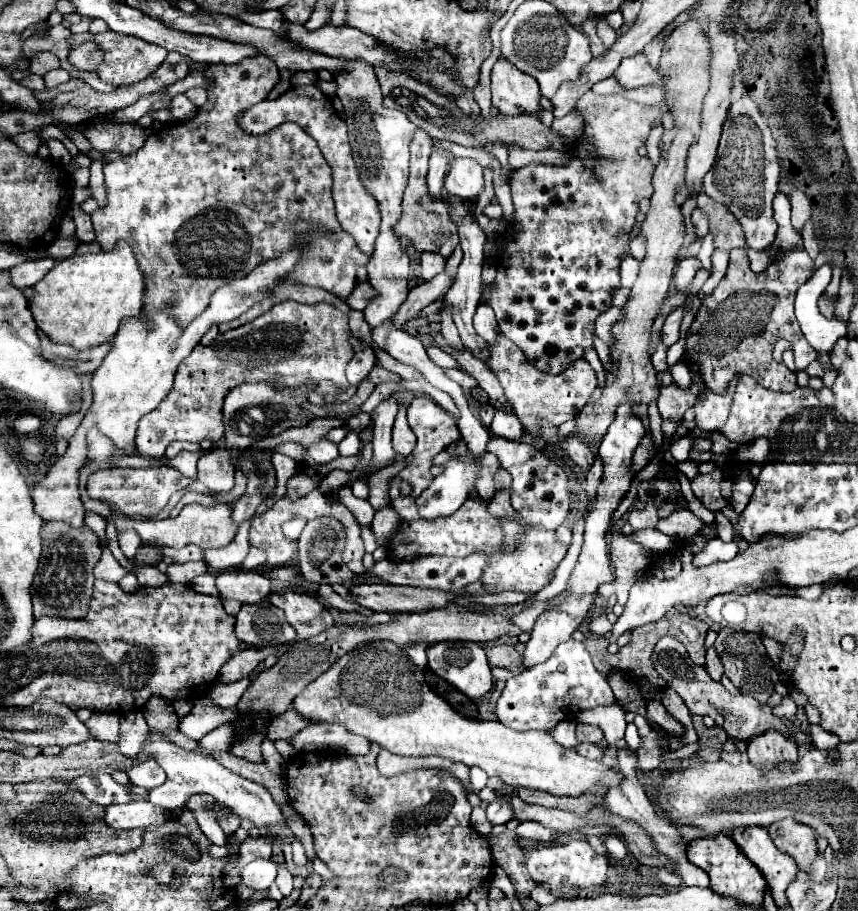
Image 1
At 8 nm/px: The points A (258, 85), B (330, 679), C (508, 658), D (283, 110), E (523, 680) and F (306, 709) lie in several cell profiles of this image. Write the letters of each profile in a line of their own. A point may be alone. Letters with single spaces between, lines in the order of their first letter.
A
B F
C
D
E

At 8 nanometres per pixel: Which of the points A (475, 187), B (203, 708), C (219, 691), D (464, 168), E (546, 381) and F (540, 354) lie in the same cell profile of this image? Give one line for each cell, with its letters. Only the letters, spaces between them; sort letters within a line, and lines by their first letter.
A D
B
C
E
F

